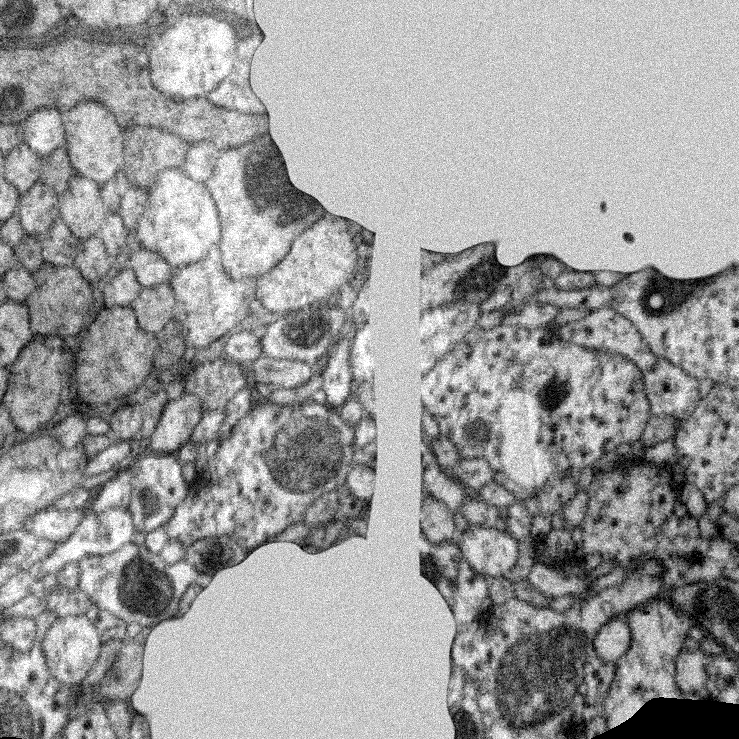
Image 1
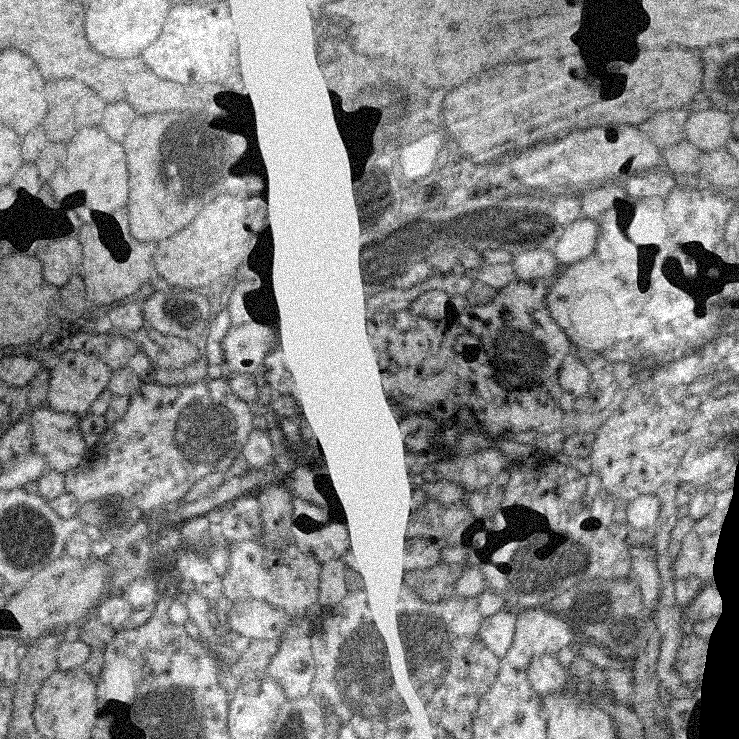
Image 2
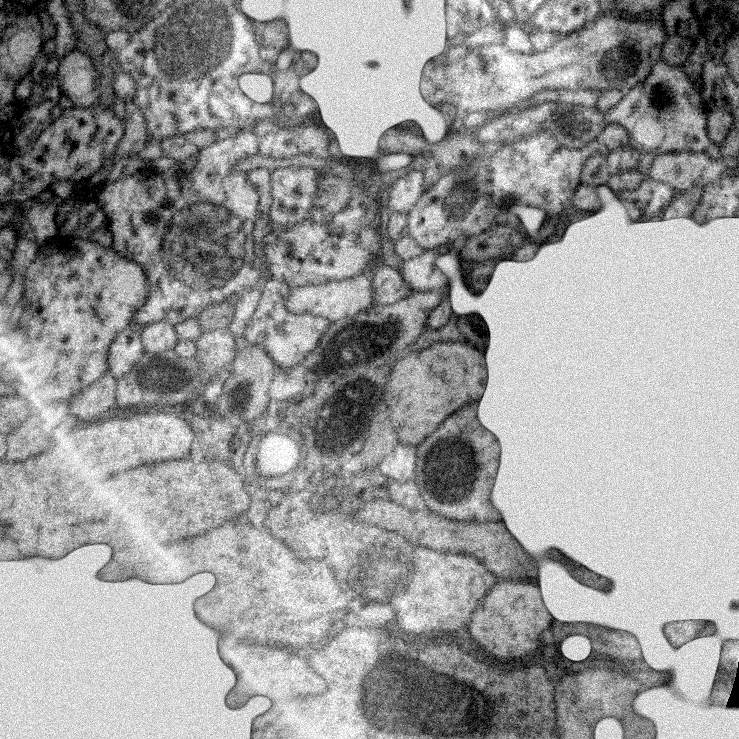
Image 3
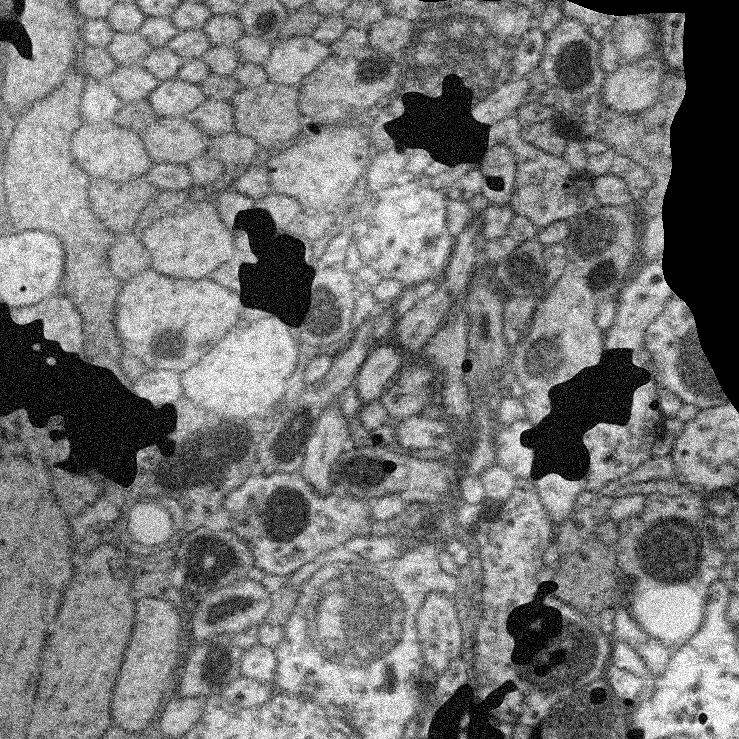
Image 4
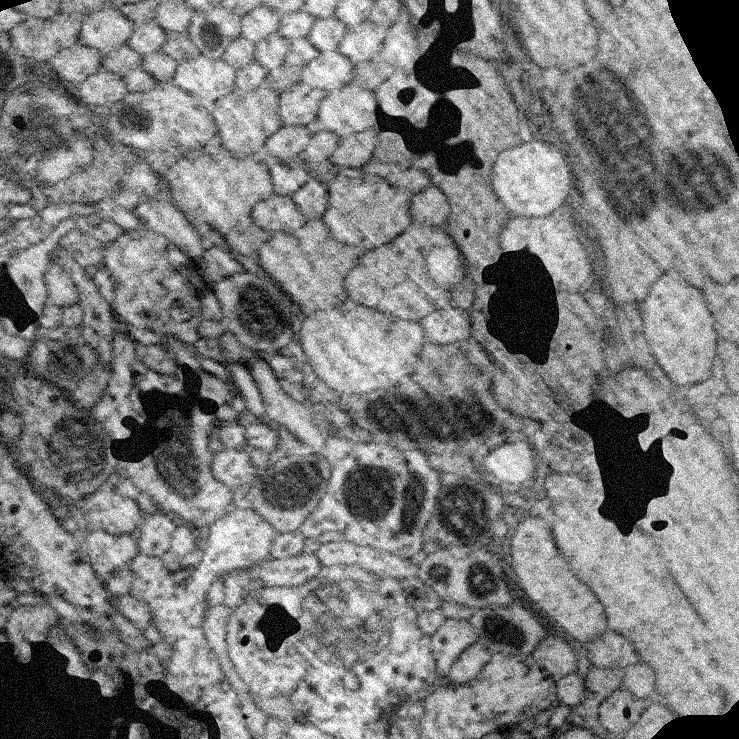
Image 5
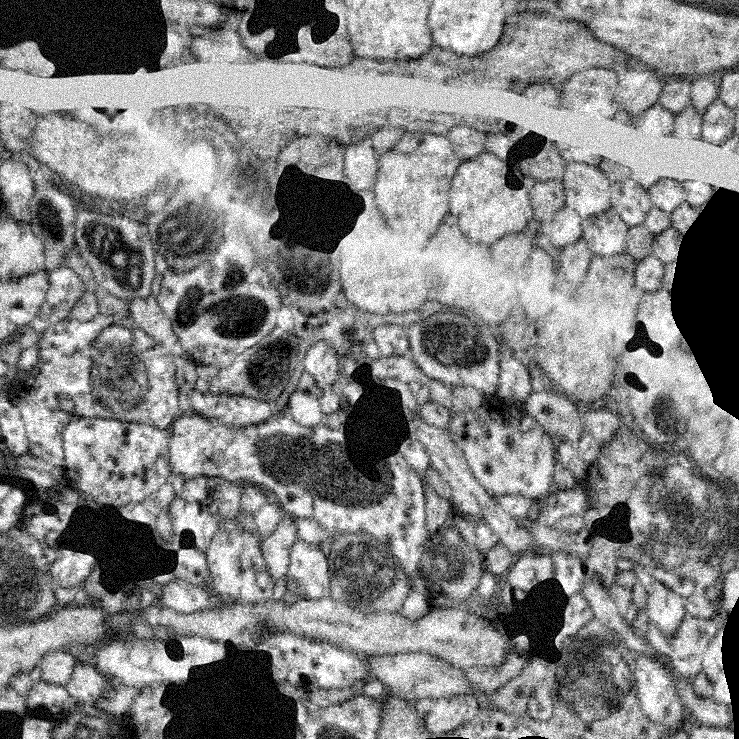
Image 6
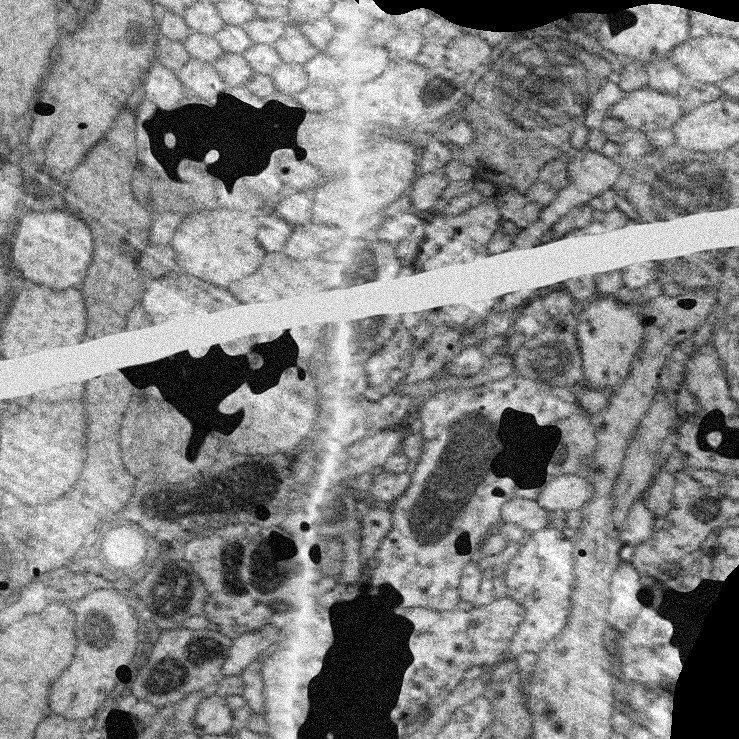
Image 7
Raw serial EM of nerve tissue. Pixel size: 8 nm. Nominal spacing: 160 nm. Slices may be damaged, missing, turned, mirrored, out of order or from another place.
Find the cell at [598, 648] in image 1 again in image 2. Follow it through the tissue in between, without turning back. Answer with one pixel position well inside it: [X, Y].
[496, 631]

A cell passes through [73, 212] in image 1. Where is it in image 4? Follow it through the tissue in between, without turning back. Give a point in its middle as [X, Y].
[171, 139]

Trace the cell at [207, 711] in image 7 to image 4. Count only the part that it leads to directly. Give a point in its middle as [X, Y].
[260, 662]

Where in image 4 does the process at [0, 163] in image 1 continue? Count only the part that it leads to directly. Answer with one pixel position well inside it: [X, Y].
[126, 48]

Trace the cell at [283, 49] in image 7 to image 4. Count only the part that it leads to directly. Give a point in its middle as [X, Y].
[223, 28]

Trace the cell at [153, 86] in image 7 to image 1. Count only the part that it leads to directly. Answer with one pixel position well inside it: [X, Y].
[43, 129]

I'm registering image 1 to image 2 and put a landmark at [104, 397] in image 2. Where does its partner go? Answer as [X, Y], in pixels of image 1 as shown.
[204, 430]

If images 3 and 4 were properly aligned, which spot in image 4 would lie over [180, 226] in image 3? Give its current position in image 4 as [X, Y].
[375, 647]

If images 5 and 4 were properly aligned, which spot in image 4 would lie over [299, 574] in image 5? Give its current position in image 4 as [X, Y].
[375, 557]

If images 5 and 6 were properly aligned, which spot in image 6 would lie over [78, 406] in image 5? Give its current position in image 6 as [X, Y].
[406, 564]

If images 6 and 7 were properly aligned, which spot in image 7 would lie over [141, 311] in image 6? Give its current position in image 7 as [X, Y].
[254, 644]

